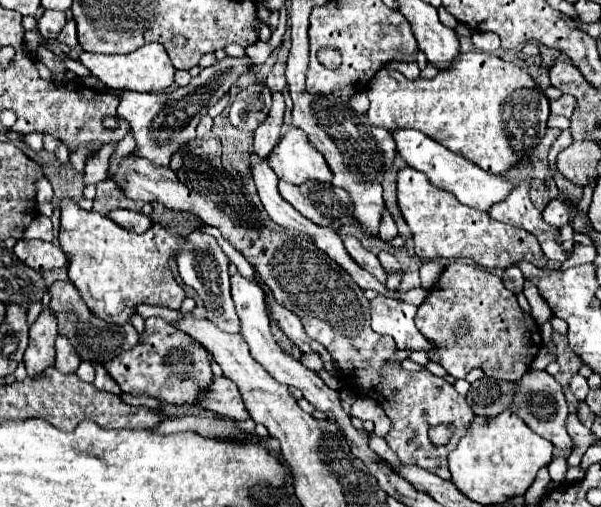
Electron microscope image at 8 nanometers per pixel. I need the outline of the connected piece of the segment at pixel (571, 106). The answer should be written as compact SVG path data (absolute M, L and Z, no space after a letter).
M562 95L556 101L550 101L550 111L552 115L564 115L564 117L572 117L574 109L576 109L576 99L572 95Z

